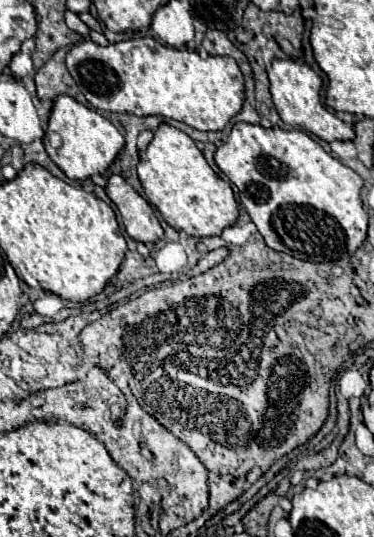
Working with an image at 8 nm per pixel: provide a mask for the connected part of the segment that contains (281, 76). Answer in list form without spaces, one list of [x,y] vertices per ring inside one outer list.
[[[276,59],[272,61],[272,67],[268,71],[270,77],[270,93],[272,93],[272,101],[276,105],[276,111],[280,115],[280,119],[288,125],[300,127],[312,135],[316,135],[322,141],[348,141],[354,139],[356,133],[350,125],[346,125],[344,121],[340,121],[336,115],[332,115],[320,101],[320,89],[322,89],[322,79],[308,67],[308,65],[300,65],[292,59]]]

